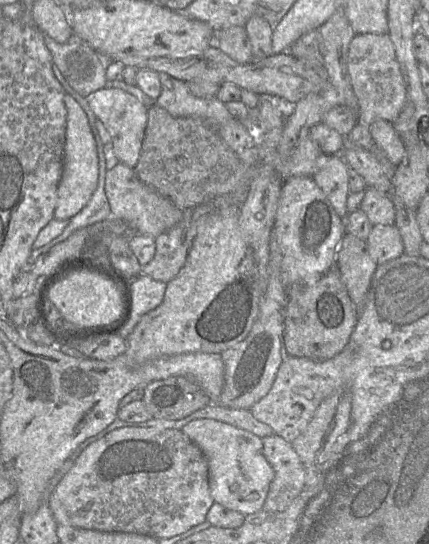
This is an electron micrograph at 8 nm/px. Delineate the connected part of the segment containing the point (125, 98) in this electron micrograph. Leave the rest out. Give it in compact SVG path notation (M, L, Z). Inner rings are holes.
M110 87L97 90L87 98L90 108L110 133L113 150L119 162L131 168L135 168L140 158L146 131L148 108L129 93Z

